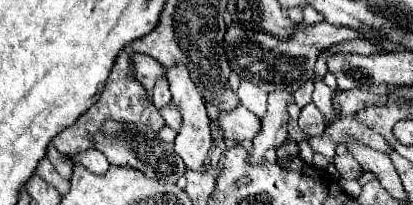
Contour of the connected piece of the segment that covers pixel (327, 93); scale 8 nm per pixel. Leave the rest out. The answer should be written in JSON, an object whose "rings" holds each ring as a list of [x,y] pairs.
{"rings":[[[315,81],[315,91],[313,91],[313,103],[315,107],[325,115],[327,125],[333,123],[333,103],[331,103],[333,91],[323,83],[323,81]]]}

